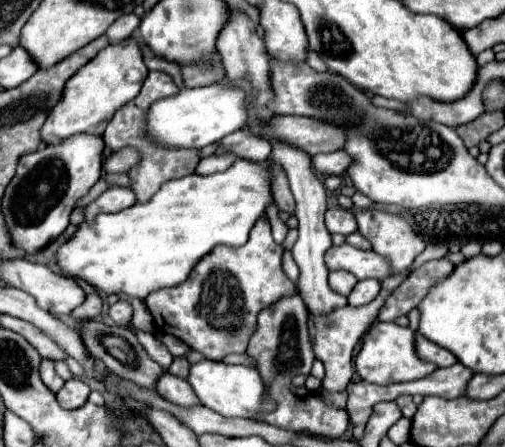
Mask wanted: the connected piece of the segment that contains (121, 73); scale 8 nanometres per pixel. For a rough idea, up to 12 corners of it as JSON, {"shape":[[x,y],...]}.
{"shape":[[135,38],[103,48],[67,80],[41,128],[53,146],[101,136],[139,94]]}

